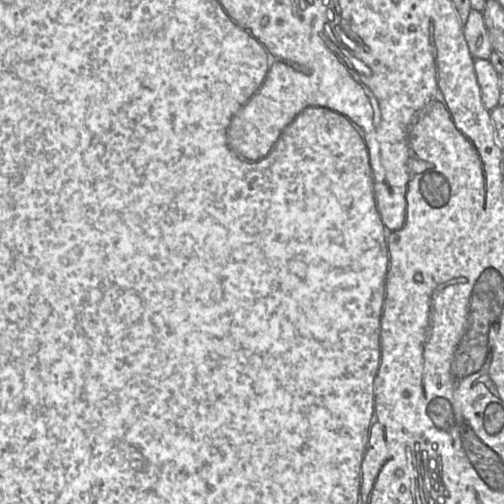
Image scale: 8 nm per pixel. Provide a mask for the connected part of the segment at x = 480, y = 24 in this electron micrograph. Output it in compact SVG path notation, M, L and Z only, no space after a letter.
M471 9L467 22L463 26L463 33L474 59L490 58L493 48L482 12Z

